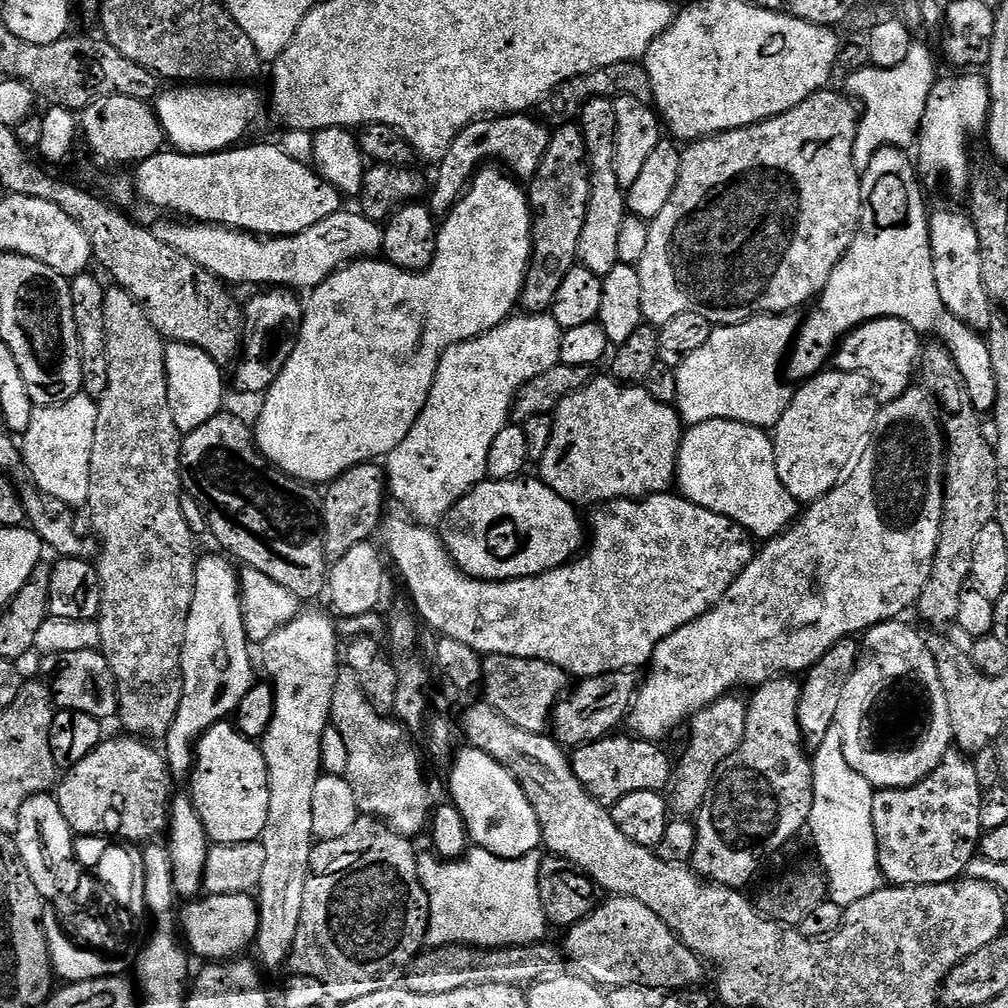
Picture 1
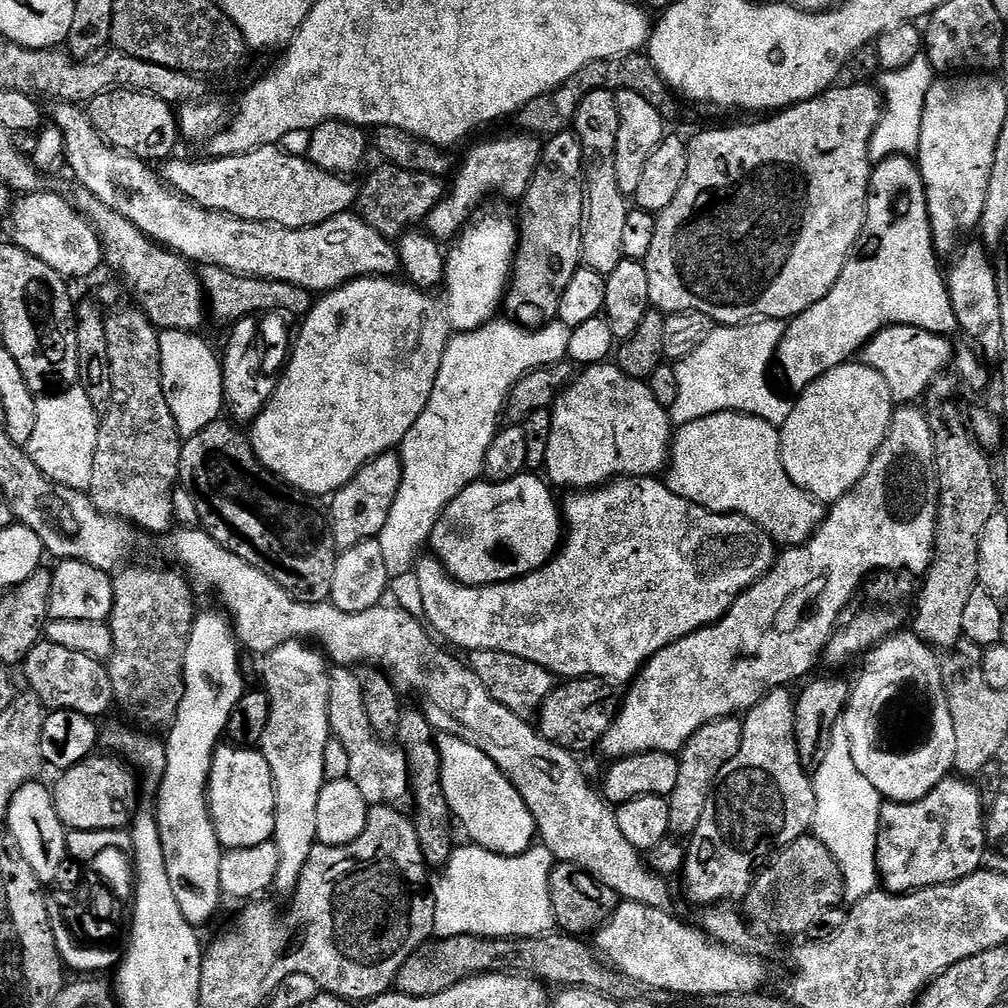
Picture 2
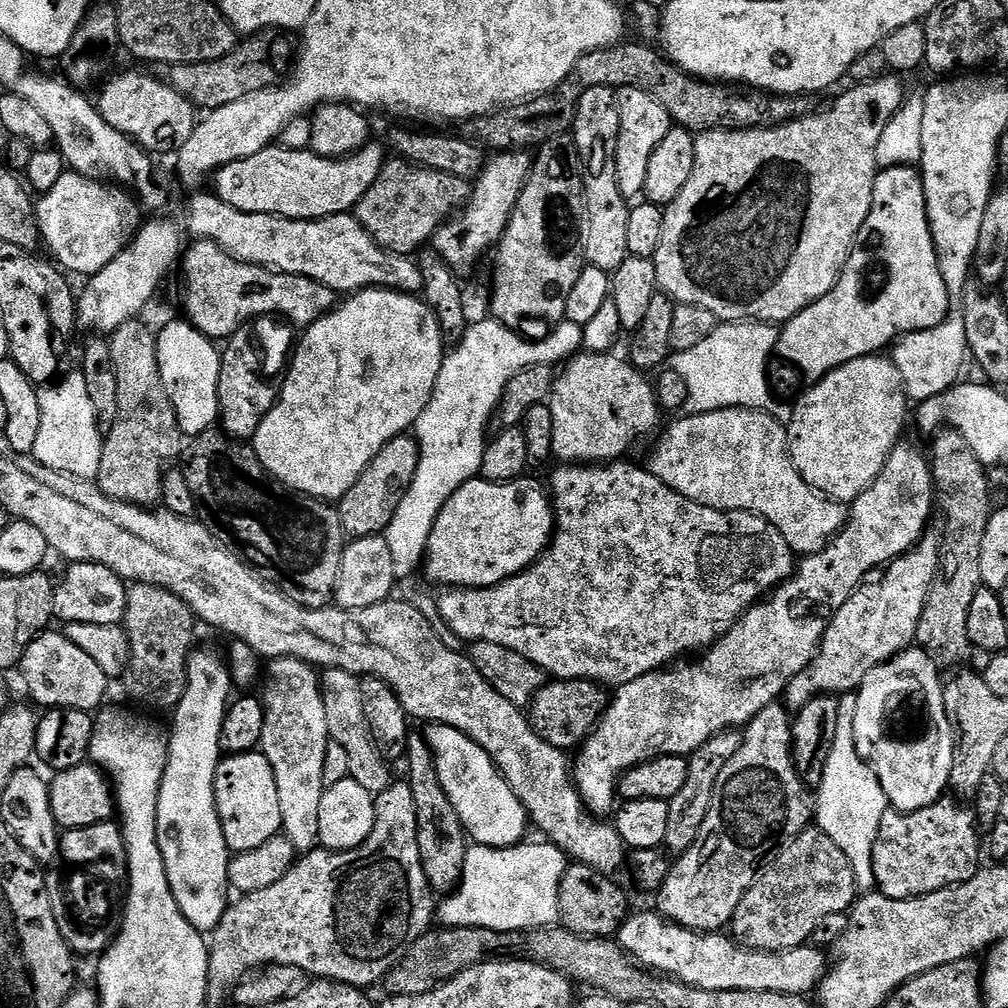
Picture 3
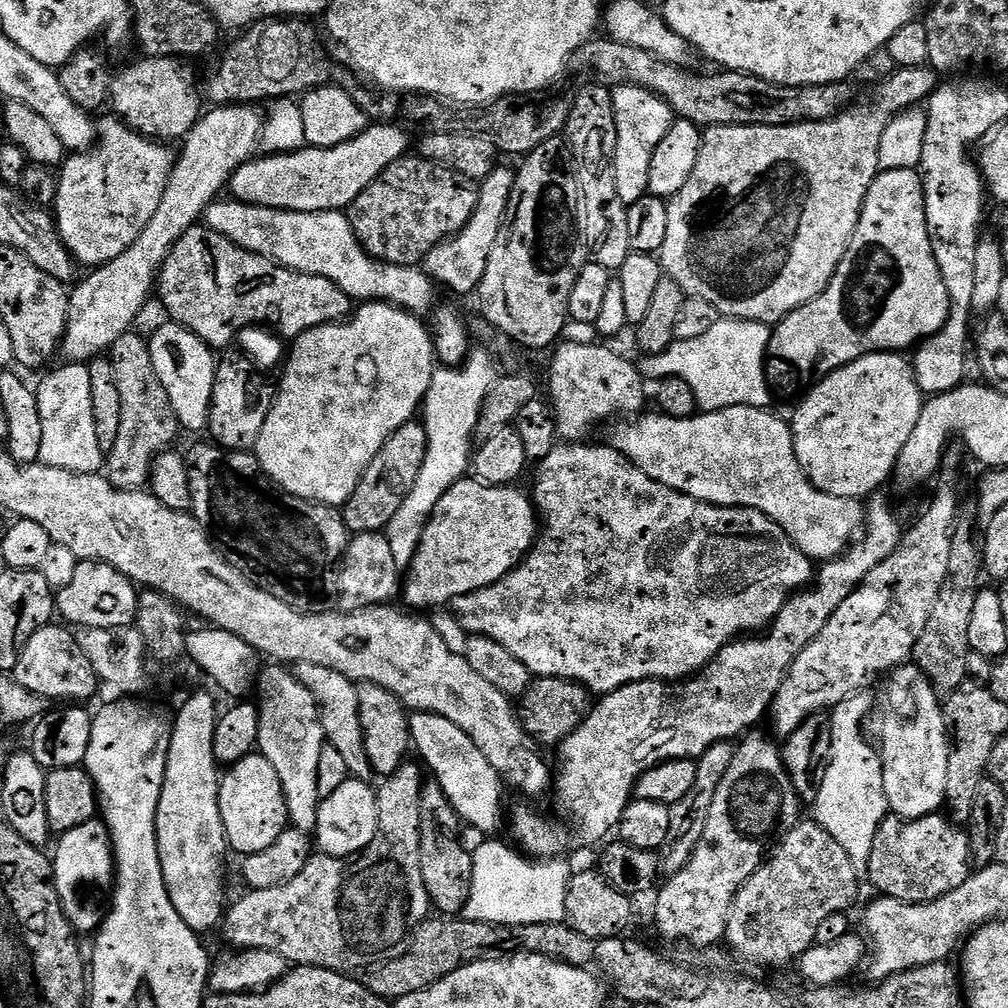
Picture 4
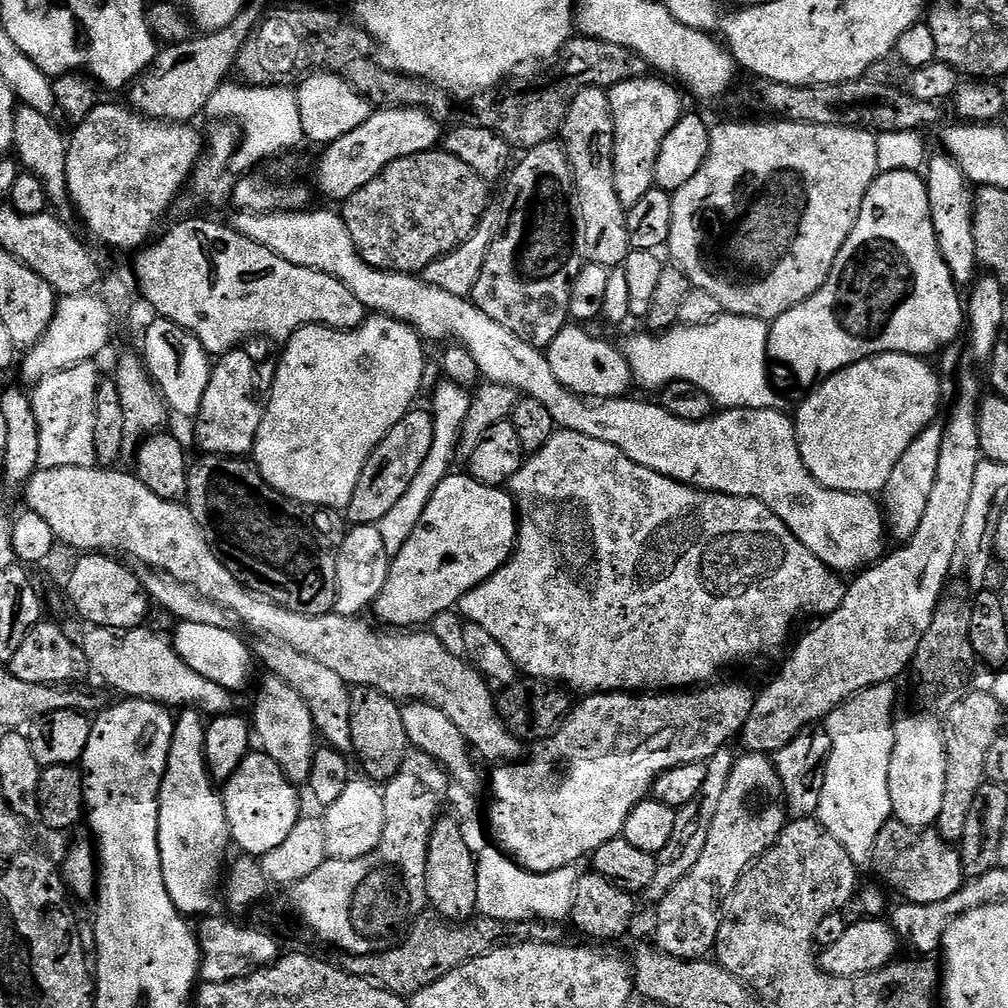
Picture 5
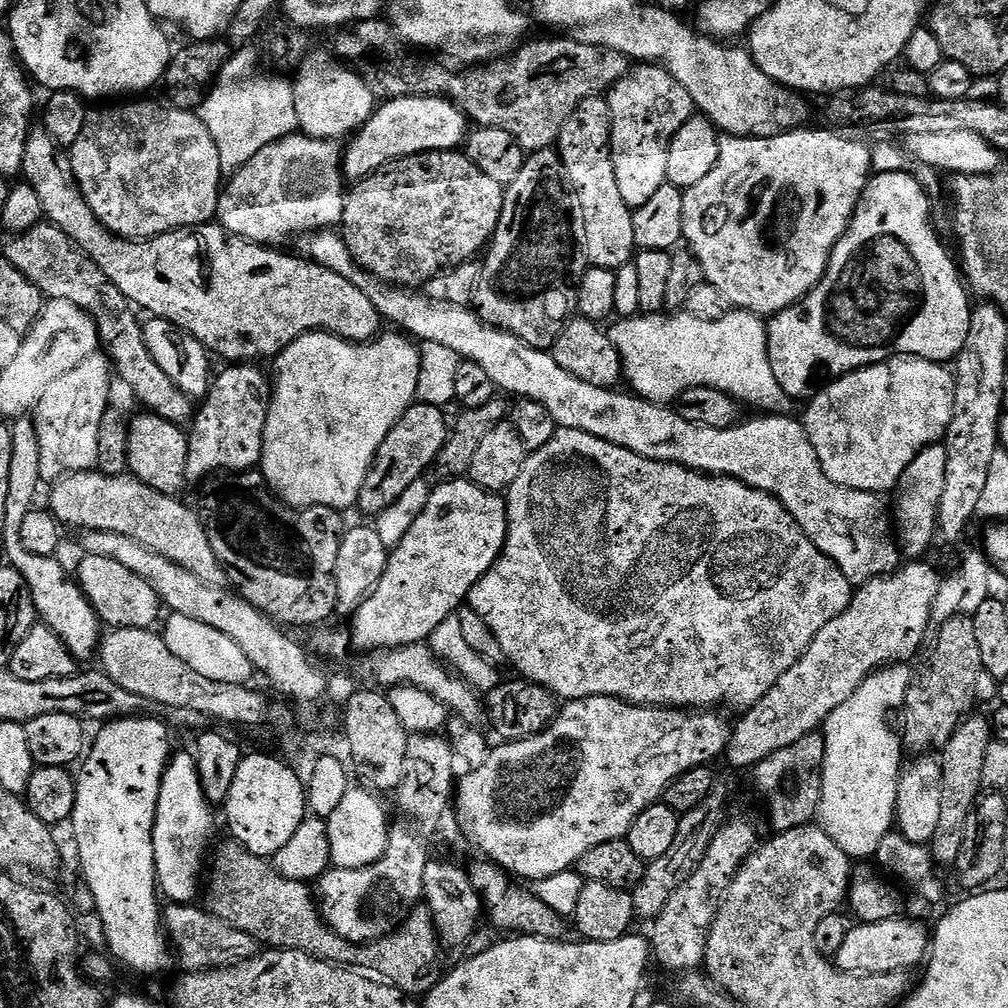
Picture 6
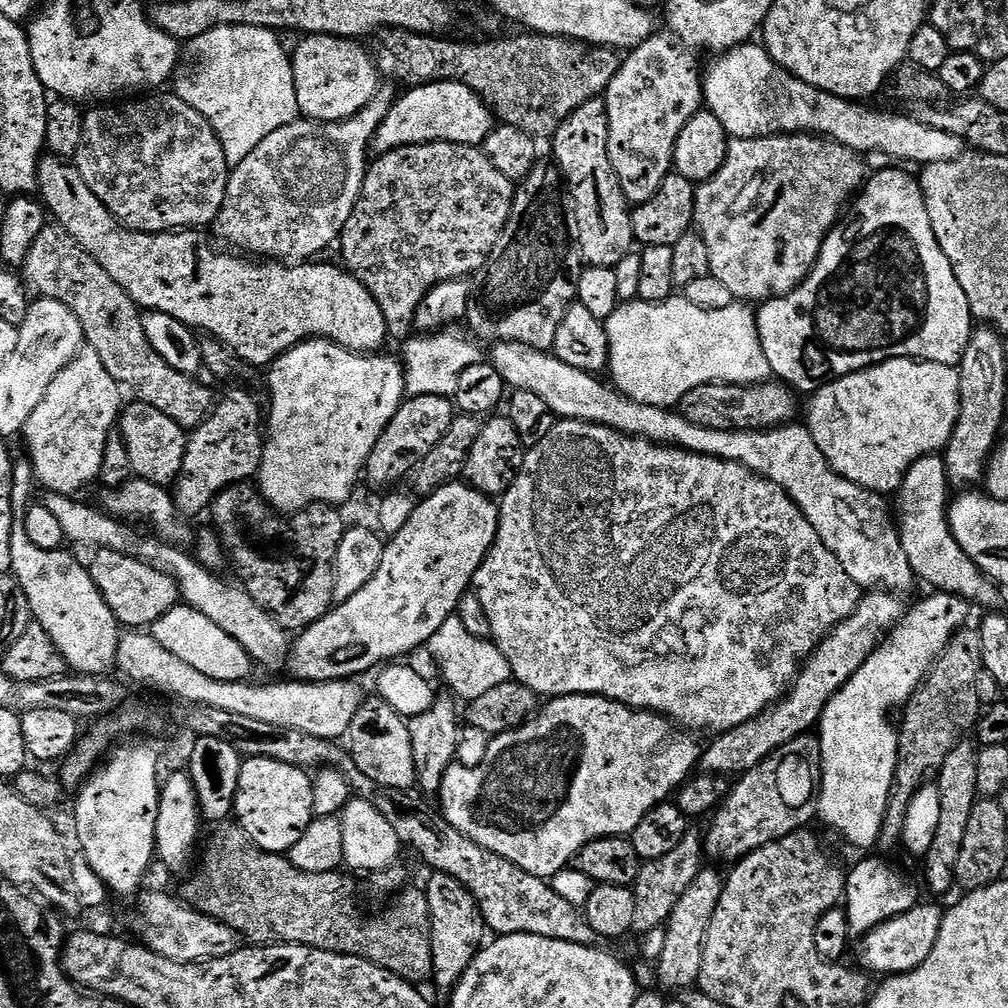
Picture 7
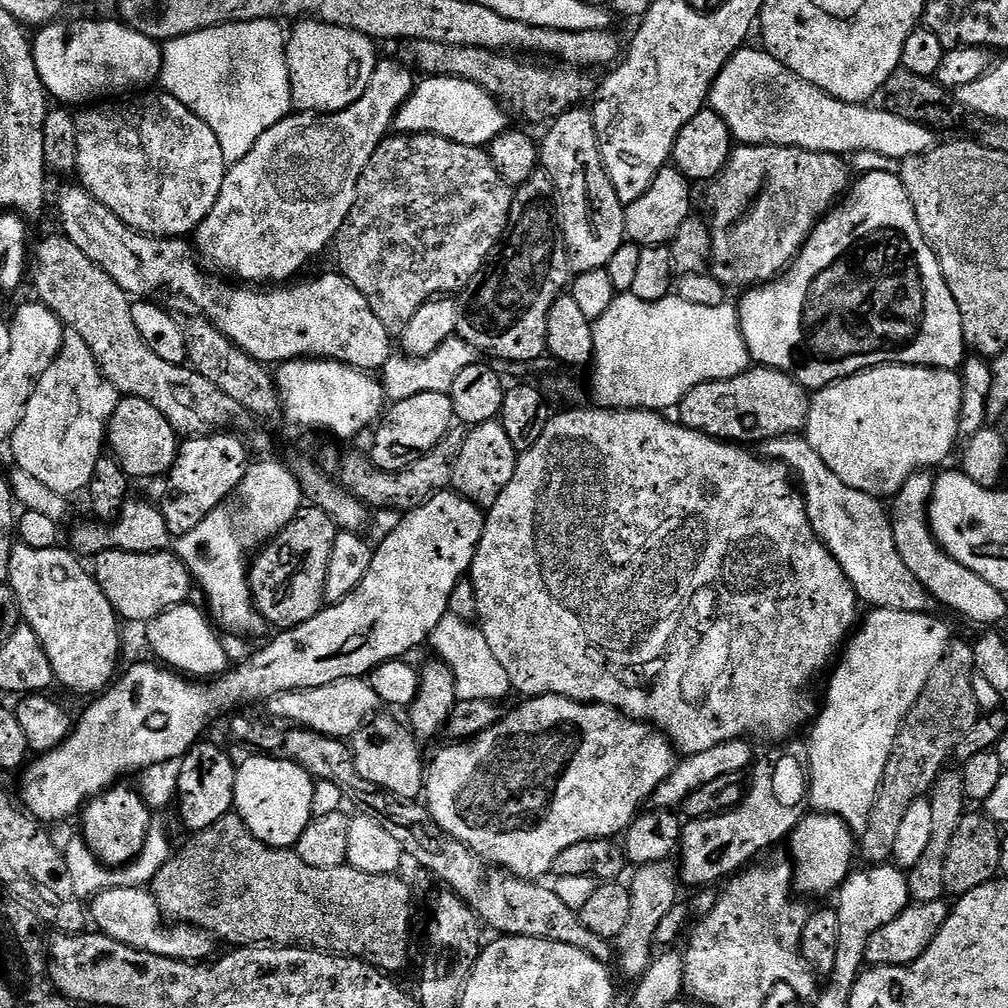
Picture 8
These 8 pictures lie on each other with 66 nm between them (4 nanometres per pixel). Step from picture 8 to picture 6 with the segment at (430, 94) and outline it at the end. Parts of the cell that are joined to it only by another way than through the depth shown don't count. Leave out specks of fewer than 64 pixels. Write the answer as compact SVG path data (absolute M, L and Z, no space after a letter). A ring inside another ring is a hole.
M403 96L385 99L372 117L347 141L343 149L344 175L359 182L374 174L382 165L398 158L423 152L450 152L465 143L470 120L459 104L443 96Z

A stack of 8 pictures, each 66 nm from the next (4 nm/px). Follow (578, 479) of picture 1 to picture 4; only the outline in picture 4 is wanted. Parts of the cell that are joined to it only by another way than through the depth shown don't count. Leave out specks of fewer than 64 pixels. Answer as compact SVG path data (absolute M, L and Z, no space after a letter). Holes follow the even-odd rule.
M564 342L551 353L553 356L552 365L548 368L548 388L552 391L550 403L556 417L556 434L561 441L587 441L591 437L588 435L592 427L599 420L631 417L646 404L645 377L639 367L635 363L631 364L626 357L619 356L614 349L603 348L602 344Z

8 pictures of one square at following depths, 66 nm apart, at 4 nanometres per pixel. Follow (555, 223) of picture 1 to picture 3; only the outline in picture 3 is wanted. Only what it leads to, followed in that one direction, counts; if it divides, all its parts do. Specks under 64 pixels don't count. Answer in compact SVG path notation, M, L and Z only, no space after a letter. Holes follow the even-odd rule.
M571 135L559 136L539 145L532 161L532 173L512 211L510 222L494 248L496 269L492 272L491 315L530 340L540 340L548 335L566 314L566 298L582 267L580 250L580 210L584 207L584 182L582 161L576 153Z

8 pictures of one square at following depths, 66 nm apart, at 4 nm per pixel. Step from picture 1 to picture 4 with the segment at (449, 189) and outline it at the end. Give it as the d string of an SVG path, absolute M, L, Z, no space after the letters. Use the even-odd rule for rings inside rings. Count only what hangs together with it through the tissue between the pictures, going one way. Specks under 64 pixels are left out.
M497 166L479 185L478 206L474 206L470 222L466 222L461 232L457 232L451 240L442 241L438 246L434 246L434 250L430 250L430 254L426 254L422 261L424 272L441 289L449 288L460 296L468 296L471 292L473 295L479 289L482 274L486 274L486 262L490 262L490 250L502 230L508 213L510 190L514 190L515 181L515 167Z

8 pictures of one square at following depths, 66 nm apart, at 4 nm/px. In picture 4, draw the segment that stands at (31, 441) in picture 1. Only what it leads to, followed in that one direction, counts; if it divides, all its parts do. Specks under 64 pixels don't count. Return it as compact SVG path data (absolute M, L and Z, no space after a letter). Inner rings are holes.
M64 362L61 365L61 368L53 367L53 372L41 384L35 385L38 414L42 414L42 450L39 463L78 474L97 474L105 467L106 454L98 446L98 434L94 434L90 370L84 362Z

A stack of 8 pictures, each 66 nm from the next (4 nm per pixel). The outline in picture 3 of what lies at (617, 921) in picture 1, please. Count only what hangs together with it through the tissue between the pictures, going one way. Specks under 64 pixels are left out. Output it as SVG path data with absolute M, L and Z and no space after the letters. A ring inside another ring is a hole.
M633 911L618 933L618 943L641 968L670 976L702 990L774 990L804 996L817 989L830 967L825 949L801 946L781 952L755 952L737 944L731 935L695 932L664 919L659 911Z

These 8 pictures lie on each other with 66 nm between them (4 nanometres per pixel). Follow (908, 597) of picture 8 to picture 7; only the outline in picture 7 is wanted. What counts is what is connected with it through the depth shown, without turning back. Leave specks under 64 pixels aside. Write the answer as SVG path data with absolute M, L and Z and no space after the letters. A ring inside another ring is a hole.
M497 343L492 354L490 363L498 374L502 374L505 385L512 390L530 390L530 394L538 394L543 398L546 406L550 406L553 417L562 420L581 420L591 424L601 424L607 428L613 428L616 432L625 432L628 436L638 436L642 440L651 440L653 444L675 446L683 448L686 452L700 452L703 456L716 456L719 460L733 460L750 471L765 476L770 482L778 485L806 514L810 526L822 538L822 542L842 562L842 570L854 578L854 582L861 590L883 590L893 594L905 594L912 588L912 583L917 583L917 577L906 560L905 551L899 542L899 532L890 504L881 493L871 492L860 488L854 482L842 478L826 462L822 450L818 450L818 442L814 442L811 432L807 427L793 422L783 428L770 428L767 432L723 432L722 430L710 430L702 426L694 426L687 418L680 415L679 411L659 408L658 406L646 406L634 402L630 398L620 395L609 383L600 381L599 375L574 370L574 366L566 366L554 354L539 352L525 344L502 344Z

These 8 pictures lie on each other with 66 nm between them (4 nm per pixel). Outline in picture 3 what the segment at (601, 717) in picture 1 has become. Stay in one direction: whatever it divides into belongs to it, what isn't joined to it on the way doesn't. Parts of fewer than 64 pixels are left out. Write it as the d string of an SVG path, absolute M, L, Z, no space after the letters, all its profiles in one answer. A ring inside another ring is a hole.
M553 679L538 690L531 704L526 709L528 720L532 724L534 734L550 746L565 750L579 749L580 745L596 728L597 722L608 709L609 693L601 685L591 680Z

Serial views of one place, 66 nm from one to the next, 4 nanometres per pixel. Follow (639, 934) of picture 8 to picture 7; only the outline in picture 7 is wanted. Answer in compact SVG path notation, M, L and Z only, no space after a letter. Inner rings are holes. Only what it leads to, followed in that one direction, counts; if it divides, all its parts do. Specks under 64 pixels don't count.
M689 830L685 832L682 842L678 842L678 846L670 850L670 854L657 860L646 860L641 863L638 878L630 886L634 894L633 933L650 933L667 921L674 906L678 906L678 898L686 894L688 887L694 883L696 875L702 870L700 860L704 859L704 841L701 833Z

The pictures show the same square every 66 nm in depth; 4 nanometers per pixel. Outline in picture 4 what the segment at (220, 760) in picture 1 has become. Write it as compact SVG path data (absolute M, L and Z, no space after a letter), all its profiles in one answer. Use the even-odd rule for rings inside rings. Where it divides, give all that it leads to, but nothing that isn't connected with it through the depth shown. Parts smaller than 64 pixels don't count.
M259 754L242 758L223 773L220 781L220 808L227 847L233 853L240 852L241 857L258 854L258 850L274 846L274 842L278 842L290 824L282 782L274 766L270 766L267 758Z

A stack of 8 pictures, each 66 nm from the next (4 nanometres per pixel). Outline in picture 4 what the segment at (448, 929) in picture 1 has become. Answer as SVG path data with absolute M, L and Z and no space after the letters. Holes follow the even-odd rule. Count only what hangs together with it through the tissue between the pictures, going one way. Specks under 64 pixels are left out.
M488 838L472 852L470 896L463 919L491 924L563 924L566 890L574 875L568 858L529 858Z

